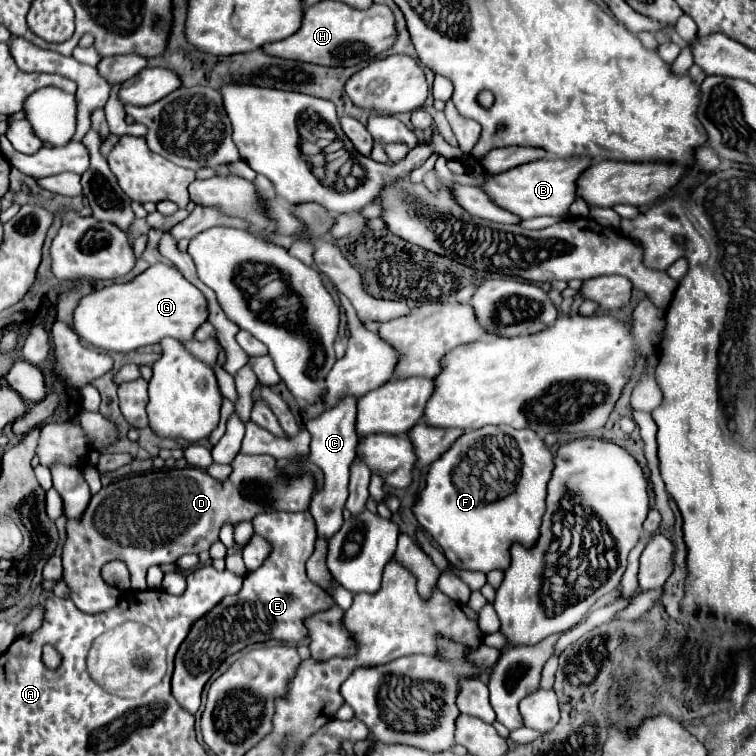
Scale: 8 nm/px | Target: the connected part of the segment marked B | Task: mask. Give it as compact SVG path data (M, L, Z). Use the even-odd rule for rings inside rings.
M544 158L532 164L522 164L502 174L490 176L482 190L490 194L496 204L518 214L520 218L534 216L562 216L568 212L568 206L576 200L578 176L592 164L588 158Z

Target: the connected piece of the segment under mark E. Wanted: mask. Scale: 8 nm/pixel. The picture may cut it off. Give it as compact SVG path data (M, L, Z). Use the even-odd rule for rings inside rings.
M308 510L304 512L264 512L254 520L254 532L270 540L272 554L264 564L250 572L242 590L236 596L226 596L206 616L196 620L180 644L174 658L172 694L182 708L196 714L200 708L200 694L208 678L218 666L242 648L258 642L302 642L308 638L304 620L312 614L324 612L334 606L334 600L306 576L304 564L310 558L316 542L316 524Z

